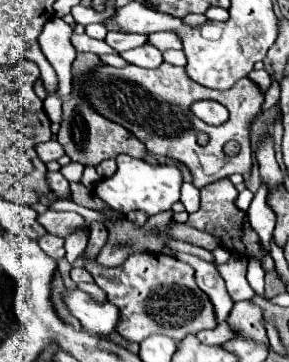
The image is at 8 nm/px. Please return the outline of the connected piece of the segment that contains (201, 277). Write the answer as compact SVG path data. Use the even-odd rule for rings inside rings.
M174 250L174 256L178 260L182 260L182 262L186 262L186 264L190 264L196 270L196 282L198 282L200 290L204 290L208 294L210 302L214 304L218 322L226 320L234 302L232 302L232 298L226 292L224 280L220 276L220 272L216 270L216 264L208 264L208 262L200 260L198 256L184 254L184 252L178 252L178 250Z

